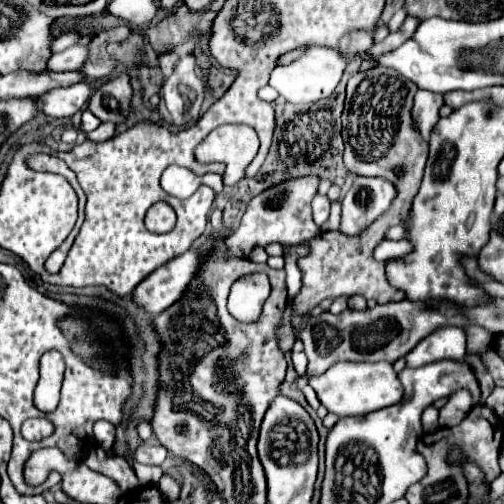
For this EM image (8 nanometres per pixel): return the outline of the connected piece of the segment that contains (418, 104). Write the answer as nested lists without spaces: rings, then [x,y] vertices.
[[[418,89],[416,97],[414,97],[412,117],[414,117],[414,125],[416,125],[418,133],[422,133],[422,137],[426,137],[426,141],[430,137],[430,129],[440,119],[438,111],[442,105],[444,105],[444,101],[442,101],[440,93],[430,93],[430,91]]]

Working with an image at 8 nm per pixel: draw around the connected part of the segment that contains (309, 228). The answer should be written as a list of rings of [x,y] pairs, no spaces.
[[[300,177],[300,179],[292,179],[286,183],[280,183],[272,189],[262,191],[260,195],[256,195],[244,217],[242,217],[242,225],[234,231],[234,235],[230,235],[224,245],[226,245],[226,255],[242,255],[244,251],[252,251],[254,247],[266,247],[270,243],[282,243],[282,245],[296,245],[302,241],[310,241],[314,237],[320,235],[320,227],[312,221],[312,207],[310,201],[316,195],[316,187],[318,187],[318,179],[316,177]]]

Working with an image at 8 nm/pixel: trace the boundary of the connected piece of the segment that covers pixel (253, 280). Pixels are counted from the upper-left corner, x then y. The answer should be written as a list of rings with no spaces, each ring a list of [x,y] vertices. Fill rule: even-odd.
[[[252,273],[238,278],[229,293],[229,312],[242,323],[258,321],[270,290],[269,278],[265,274]]]

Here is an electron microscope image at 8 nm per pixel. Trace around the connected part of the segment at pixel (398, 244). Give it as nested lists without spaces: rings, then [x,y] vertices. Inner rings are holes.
[[[408,239],[402,241],[384,241],[376,247],[376,259],[378,261],[388,261],[388,259],[398,259],[404,257],[406,253],[412,253],[414,247],[410,245]]]

